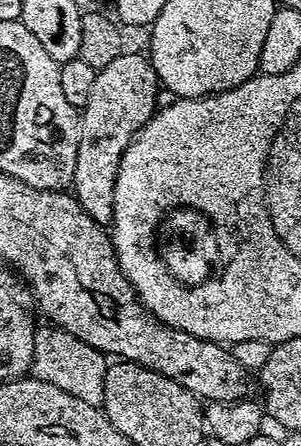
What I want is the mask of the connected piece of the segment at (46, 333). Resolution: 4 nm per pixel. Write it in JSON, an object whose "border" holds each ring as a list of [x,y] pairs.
{"border":[[[36,327],[30,375],[65,390],[65,394],[73,394],[73,398],[81,398],[81,402],[102,405],[108,357],[89,346],[89,342],[81,342],[81,338],[69,334],[64,328],[46,327]]]}

